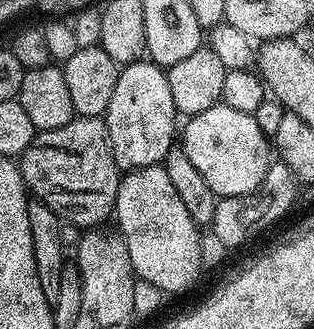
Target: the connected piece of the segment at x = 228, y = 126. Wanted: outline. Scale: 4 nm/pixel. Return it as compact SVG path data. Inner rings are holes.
M217 104L206 108L206 112L191 115L185 122L188 123L182 126L182 149L217 199L249 194L262 184L270 165L270 138L258 128L255 114Z

